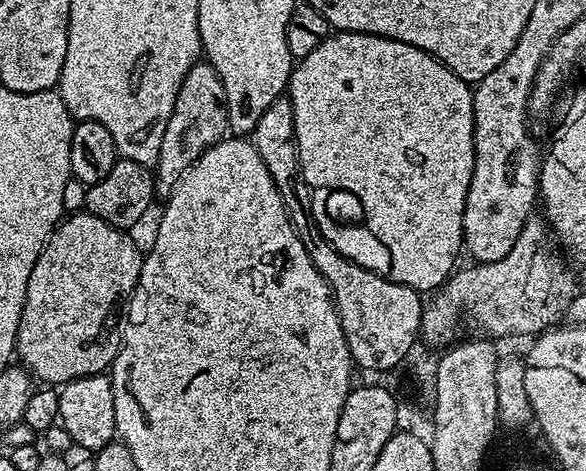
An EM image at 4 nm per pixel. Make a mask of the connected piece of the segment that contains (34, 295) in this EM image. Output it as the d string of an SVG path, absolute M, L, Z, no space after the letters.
M89 213L67 214L50 232L36 265L32 265L32 277L28 277L28 293L20 313L17 362L42 385L61 385L80 377L103 374L122 347L121 330L116 326L106 331L106 322L117 309L118 302L129 300L133 295L143 258L123 228L108 225L108 221Z

